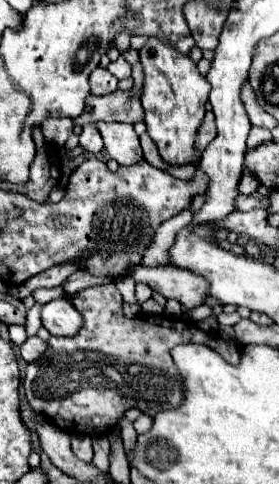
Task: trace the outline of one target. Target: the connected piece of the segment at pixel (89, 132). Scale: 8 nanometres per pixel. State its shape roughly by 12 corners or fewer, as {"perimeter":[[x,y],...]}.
{"perimeter":[[85,125],[79,143],[87,153],[99,153],[103,139],[95,125]]}

